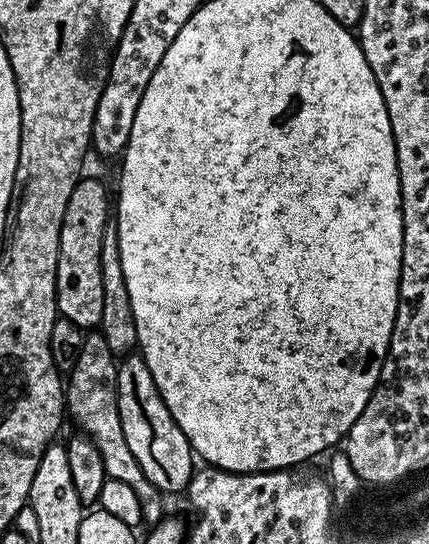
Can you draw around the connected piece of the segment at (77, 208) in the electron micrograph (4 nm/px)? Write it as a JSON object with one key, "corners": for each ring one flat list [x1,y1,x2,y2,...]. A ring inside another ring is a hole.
{"corners":[[79,179,78,185,72,190,72,198,68,198,68,210,64,210,64,222,60,226,60,254,56,262,56,302,58,303,58,314,68,318,68,322,76,322,83,330,94,330,101,325,104,314,104,278,100,274,100,246,104,242,104,230,112,220,112,196,106,193,106,188,98,180]]}

